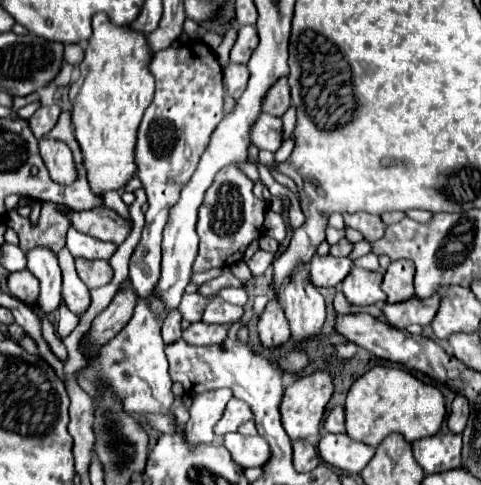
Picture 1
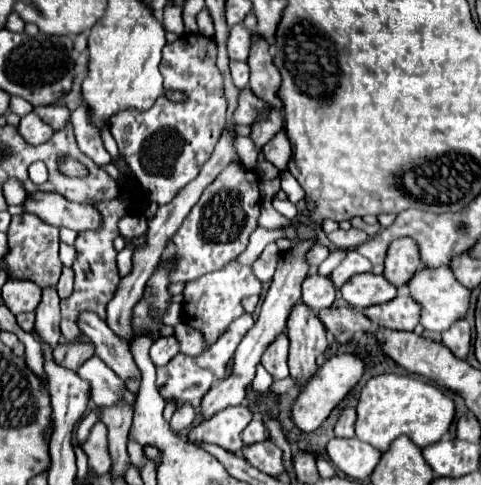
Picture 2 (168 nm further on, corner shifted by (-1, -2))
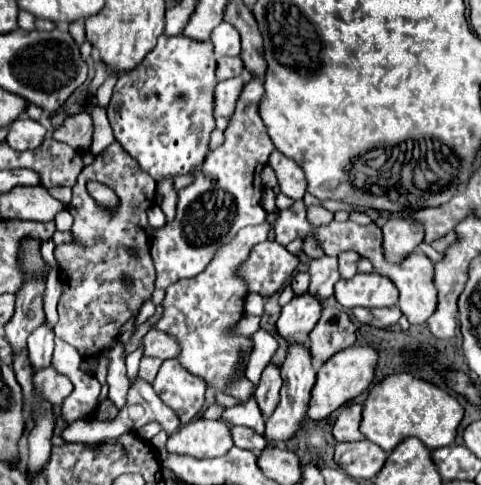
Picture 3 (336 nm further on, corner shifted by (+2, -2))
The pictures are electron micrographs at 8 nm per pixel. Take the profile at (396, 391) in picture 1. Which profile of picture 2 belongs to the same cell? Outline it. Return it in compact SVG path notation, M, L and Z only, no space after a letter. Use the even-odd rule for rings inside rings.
M381 374L371 380L361 390L357 402L357 424L355 436L361 442L375 446L381 452L389 450L389 444L399 436L409 436L419 448L435 444L449 430L455 416L455 404L437 386L423 380L399 374Z

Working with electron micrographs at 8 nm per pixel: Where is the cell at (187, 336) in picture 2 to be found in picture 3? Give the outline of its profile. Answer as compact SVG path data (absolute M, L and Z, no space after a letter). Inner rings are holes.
M150 330L144 336L144 356L168 360L168 358L176 358L178 352L180 352L178 342L160 330Z

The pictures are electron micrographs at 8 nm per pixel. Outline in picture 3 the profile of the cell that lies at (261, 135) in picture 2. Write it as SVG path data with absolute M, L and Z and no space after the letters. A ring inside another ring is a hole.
M252 78L250 82L244 84L244 90L240 92L240 98L236 100L236 110L232 118L228 120L228 128L224 130L224 142L216 150L206 154L200 170L192 172L192 182L178 192L176 218L164 228L158 228L156 238L152 242L152 260L156 266L156 284L154 284L156 288L168 288L180 278L192 278L200 274L212 260L214 252L222 244L228 244L238 234L240 228L256 226L264 222L266 212L260 206L264 184L260 180L260 172L264 164L268 162L268 156L274 152L274 144L266 136L266 126L258 114L258 102L262 94L264 94L264 84L260 78Z

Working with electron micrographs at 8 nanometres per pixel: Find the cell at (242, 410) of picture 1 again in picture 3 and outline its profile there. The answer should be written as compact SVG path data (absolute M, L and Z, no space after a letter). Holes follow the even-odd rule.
M194 420L168 438L166 450L192 458L224 456L232 448L230 428L222 420Z

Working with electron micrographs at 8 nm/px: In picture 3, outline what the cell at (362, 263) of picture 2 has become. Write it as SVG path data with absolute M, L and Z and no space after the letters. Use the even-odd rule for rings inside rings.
M322 256L310 262L308 266L310 274L310 294L318 300L330 298L334 294L334 284L338 282L338 260L330 256Z

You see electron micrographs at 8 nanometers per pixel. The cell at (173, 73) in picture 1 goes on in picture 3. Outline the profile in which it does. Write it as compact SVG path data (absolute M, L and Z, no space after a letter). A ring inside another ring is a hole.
M162 34L148 58L132 74L118 78L108 104L114 138L156 182L164 176L190 174L200 168L204 154L208 154L208 140L214 130L214 86L218 82L214 72L212 42Z

